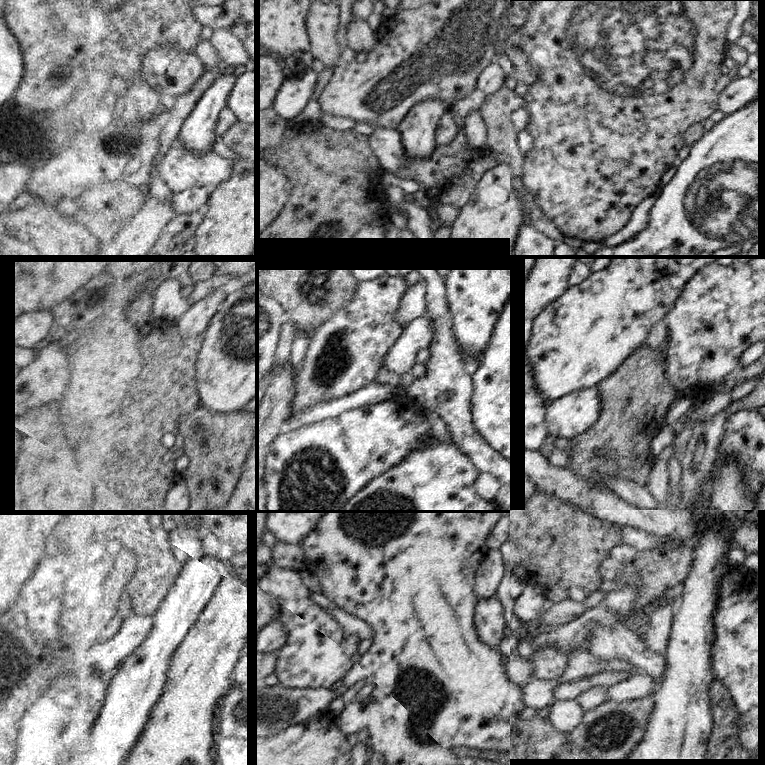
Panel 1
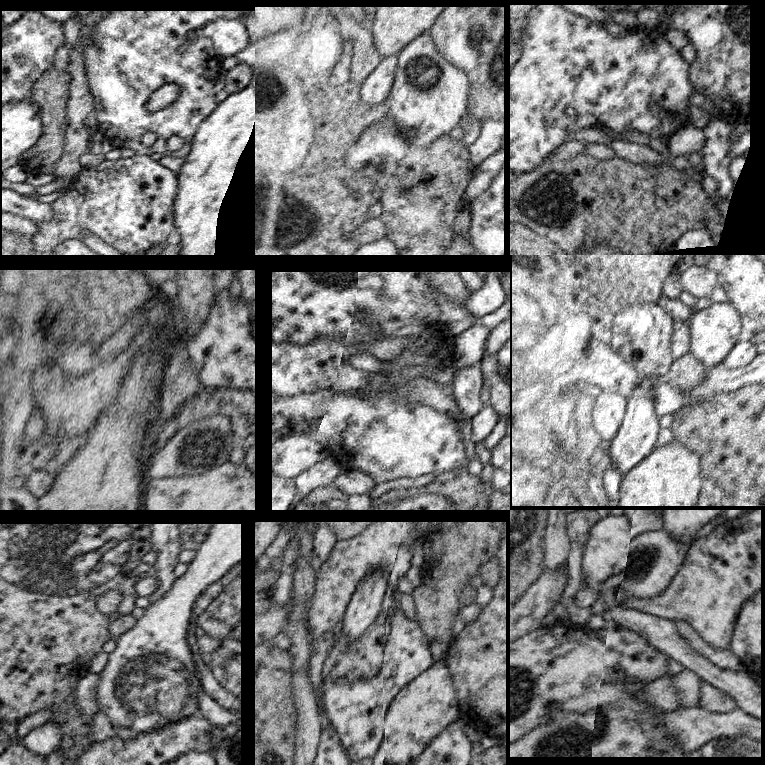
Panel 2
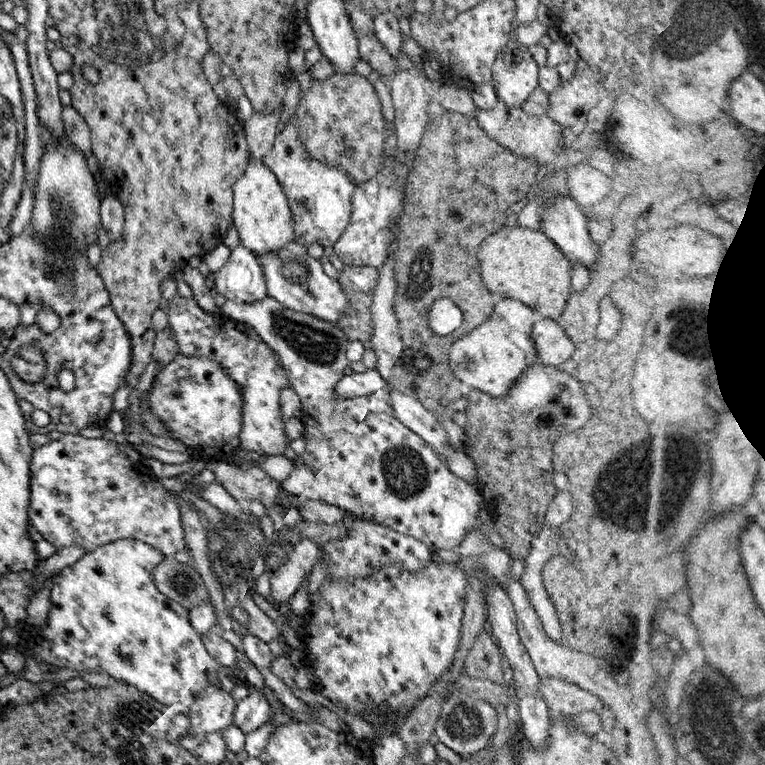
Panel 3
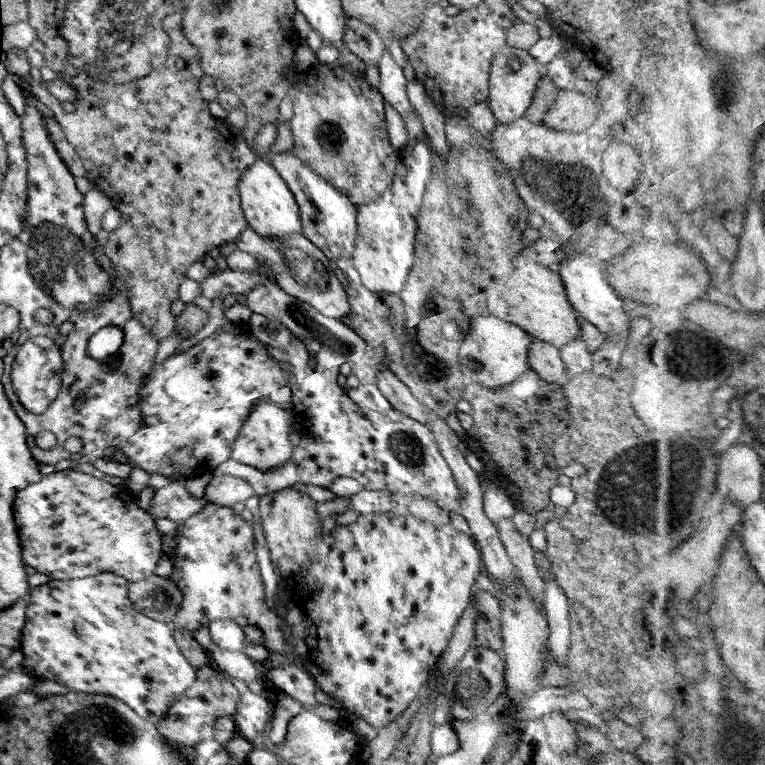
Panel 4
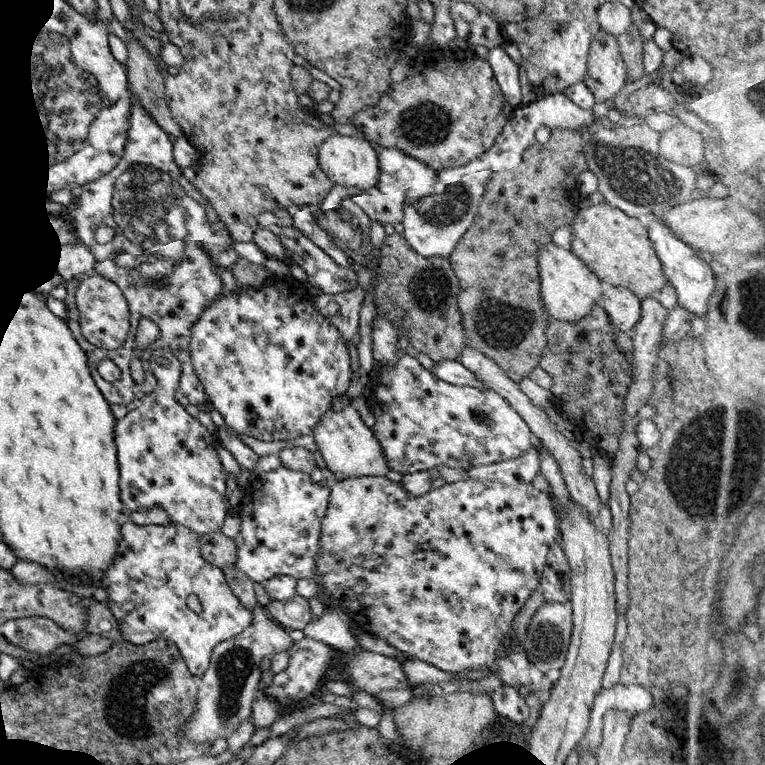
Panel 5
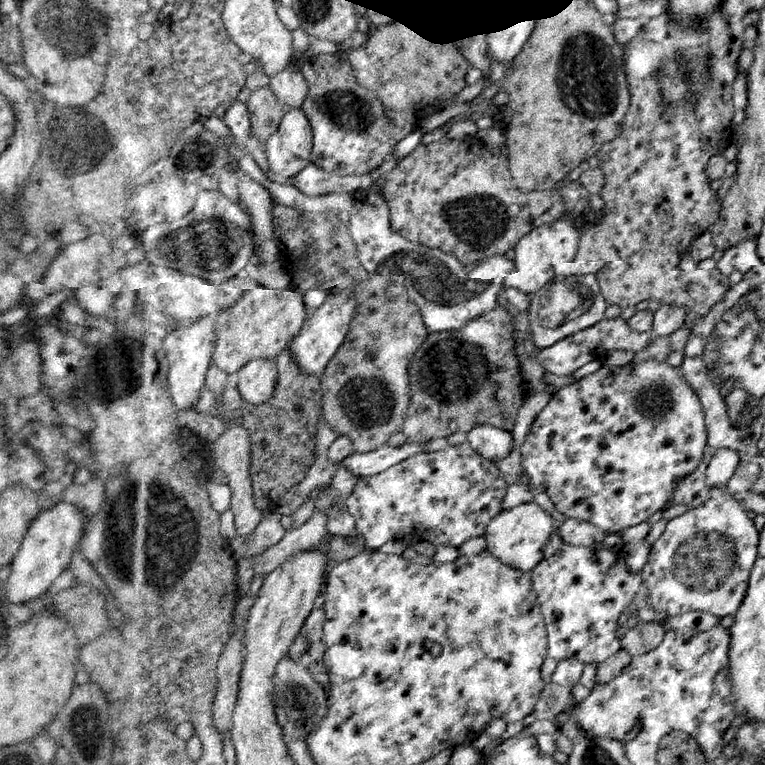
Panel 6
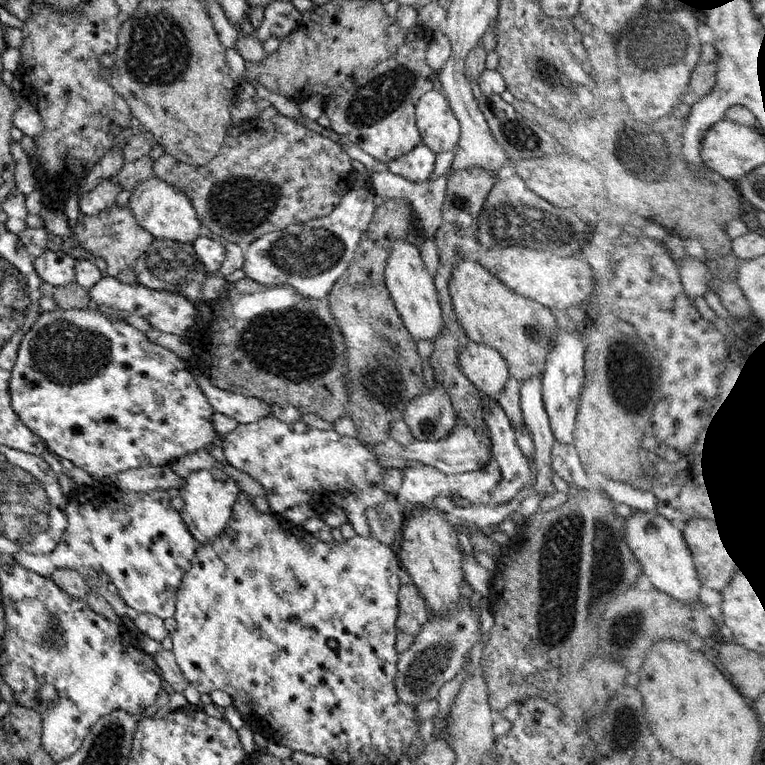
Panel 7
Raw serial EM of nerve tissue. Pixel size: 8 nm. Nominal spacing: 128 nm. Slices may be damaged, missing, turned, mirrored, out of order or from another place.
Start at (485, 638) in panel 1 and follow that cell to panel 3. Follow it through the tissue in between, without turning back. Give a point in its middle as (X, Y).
(250, 713)

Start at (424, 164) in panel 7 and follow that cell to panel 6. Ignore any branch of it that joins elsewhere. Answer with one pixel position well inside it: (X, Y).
(315, 182)

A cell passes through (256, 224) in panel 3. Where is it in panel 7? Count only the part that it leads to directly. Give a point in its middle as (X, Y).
(161, 211)

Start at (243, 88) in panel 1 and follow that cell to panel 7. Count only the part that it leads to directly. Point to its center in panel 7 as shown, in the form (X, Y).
(436, 130)

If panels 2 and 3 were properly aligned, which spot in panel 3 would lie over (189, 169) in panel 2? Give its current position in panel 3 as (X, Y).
(13, 440)

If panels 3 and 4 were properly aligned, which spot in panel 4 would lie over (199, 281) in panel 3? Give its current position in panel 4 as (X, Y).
(216, 275)

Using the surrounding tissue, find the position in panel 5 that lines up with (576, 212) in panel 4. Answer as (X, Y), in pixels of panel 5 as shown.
(631, 177)

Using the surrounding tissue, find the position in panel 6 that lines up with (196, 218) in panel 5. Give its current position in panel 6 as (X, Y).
(733, 325)

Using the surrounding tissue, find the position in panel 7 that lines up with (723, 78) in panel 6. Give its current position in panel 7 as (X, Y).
(24, 19)

